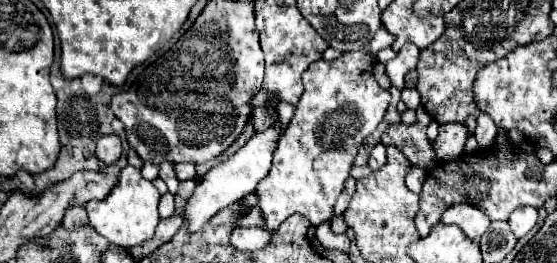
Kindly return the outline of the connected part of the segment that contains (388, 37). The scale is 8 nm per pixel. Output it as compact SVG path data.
M380 26L380 30L376 32L370 48L384 48L384 46L392 46L396 38L392 38L392 34L388 34L388 30L384 26Z

